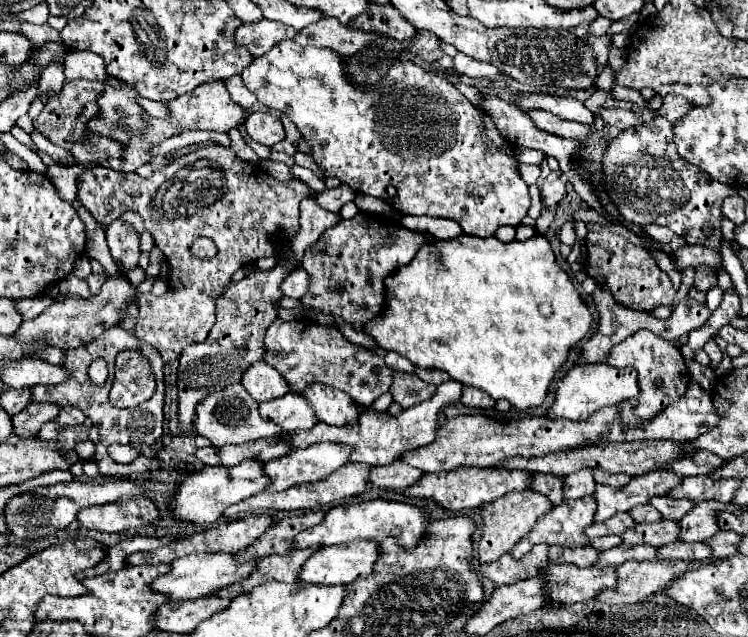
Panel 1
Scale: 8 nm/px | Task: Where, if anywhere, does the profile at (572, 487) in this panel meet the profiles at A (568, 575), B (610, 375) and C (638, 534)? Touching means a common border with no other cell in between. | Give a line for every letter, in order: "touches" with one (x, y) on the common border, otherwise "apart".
A: apart
B: apart
C: apart

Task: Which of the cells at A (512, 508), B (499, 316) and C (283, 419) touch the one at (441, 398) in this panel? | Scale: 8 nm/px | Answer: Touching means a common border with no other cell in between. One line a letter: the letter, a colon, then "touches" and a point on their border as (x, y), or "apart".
A: apart
B: touches (456, 381)
C: touches (301, 429)

